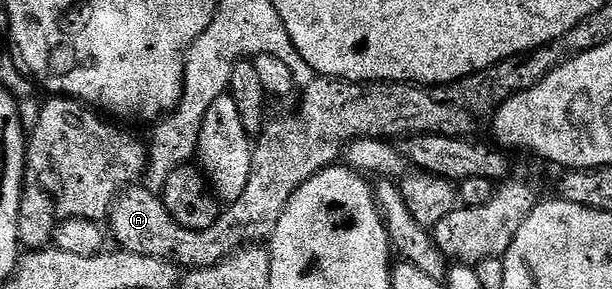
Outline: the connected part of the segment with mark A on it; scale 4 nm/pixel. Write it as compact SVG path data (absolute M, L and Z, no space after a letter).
M581 22L571 32L546 46L530 50L528 54L518 54L516 58L506 58L498 66L487 68L478 74L461 78L458 82L447 82L436 86L414 84L411 82L348 82L342 78L314 77L310 86L300 91L301 107L297 114L290 118L277 118L268 123L256 139L253 149L251 174L247 179L247 188L234 202L228 203L218 213L215 224L211 228L192 230L181 226L165 211L165 203L160 197L152 194L152 189L144 190L141 184L126 186L113 195L107 211L109 230L118 247L138 253L140 256L159 257L167 262L173 262L180 268L192 272L208 266L219 264L223 259L231 257L242 248L261 244L272 239L275 228L295 192L305 181L315 173L313 166L313 142L343 142L350 144L360 138L376 138L397 140L406 130L406 135L441 134L444 137L469 138L492 123L494 116L505 102L513 96L539 84L549 73L561 63L573 58L576 54L587 52L591 45L589 39L589 22Z

